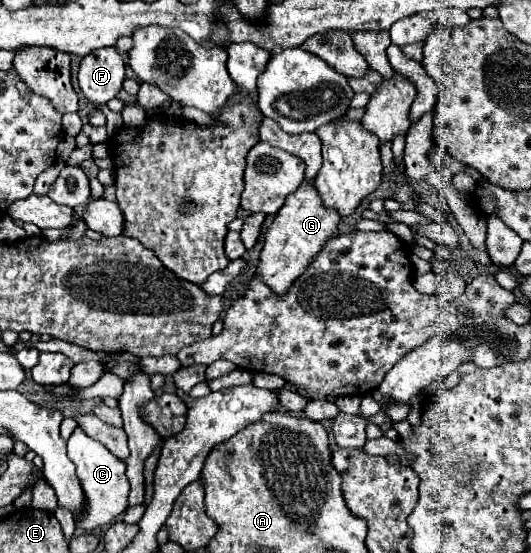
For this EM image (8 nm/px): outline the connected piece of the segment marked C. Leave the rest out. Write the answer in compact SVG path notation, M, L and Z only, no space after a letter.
M78 426L74 428L74 432L68 440L68 458L76 464L76 476L80 478L86 500L88 500L88 512L78 522L78 528L94 530L94 528L110 524L128 506L130 484L124 474L126 464L122 460L118 460L104 444L98 444L98 440L86 436L86 432L82 432L82 428L78 428Z

